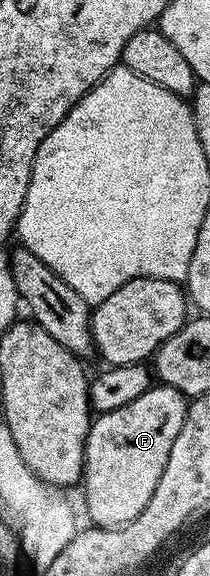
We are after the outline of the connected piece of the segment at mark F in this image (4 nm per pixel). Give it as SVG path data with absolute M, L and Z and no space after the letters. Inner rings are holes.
M151 385L136 401L103 411L91 422L80 487L86 490L84 504L93 526L121 527L144 513L144 505L152 501L160 473L168 465L172 444L184 426L187 406L187 396L176 389Z

